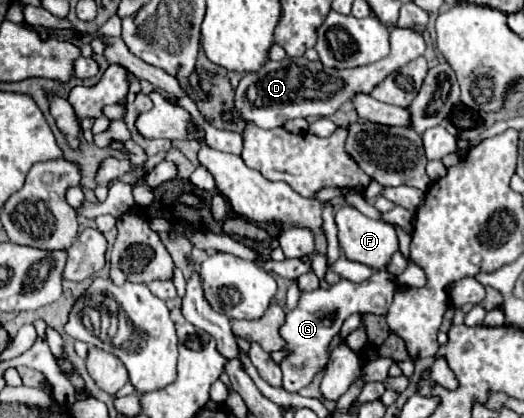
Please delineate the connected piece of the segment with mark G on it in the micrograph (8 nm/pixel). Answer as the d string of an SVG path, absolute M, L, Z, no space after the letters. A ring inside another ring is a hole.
M379 270L369 280L363 282L341 280L339 284L333 284L329 290L317 288L313 292L303 292L297 308L287 312L285 324L281 326L281 336L287 342L285 348L291 348L291 356L287 356L287 360L283 360L281 364L283 390L299 392L303 386L307 386L313 380L313 376L327 364L329 342L341 330L343 320L355 312L377 316L387 314L395 290L397 290L397 278L391 272Z

